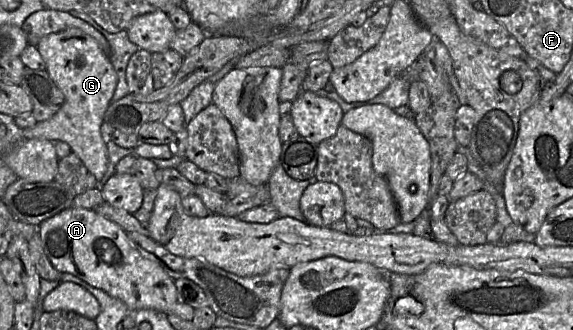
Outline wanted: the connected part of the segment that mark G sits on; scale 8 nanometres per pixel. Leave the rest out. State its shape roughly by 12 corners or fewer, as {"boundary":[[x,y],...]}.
{"boundary":[[78,28],[36,48],[64,103],[22,138],[66,142],[100,186],[116,70]]}

